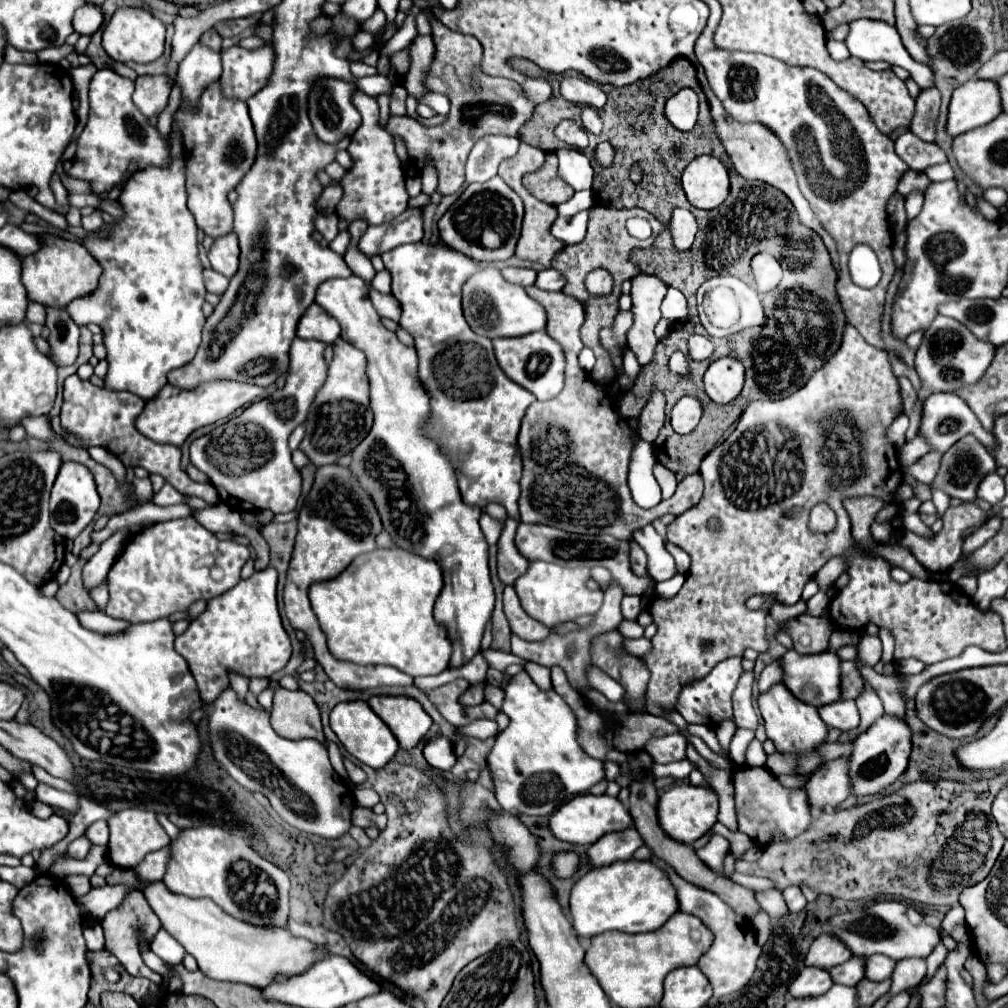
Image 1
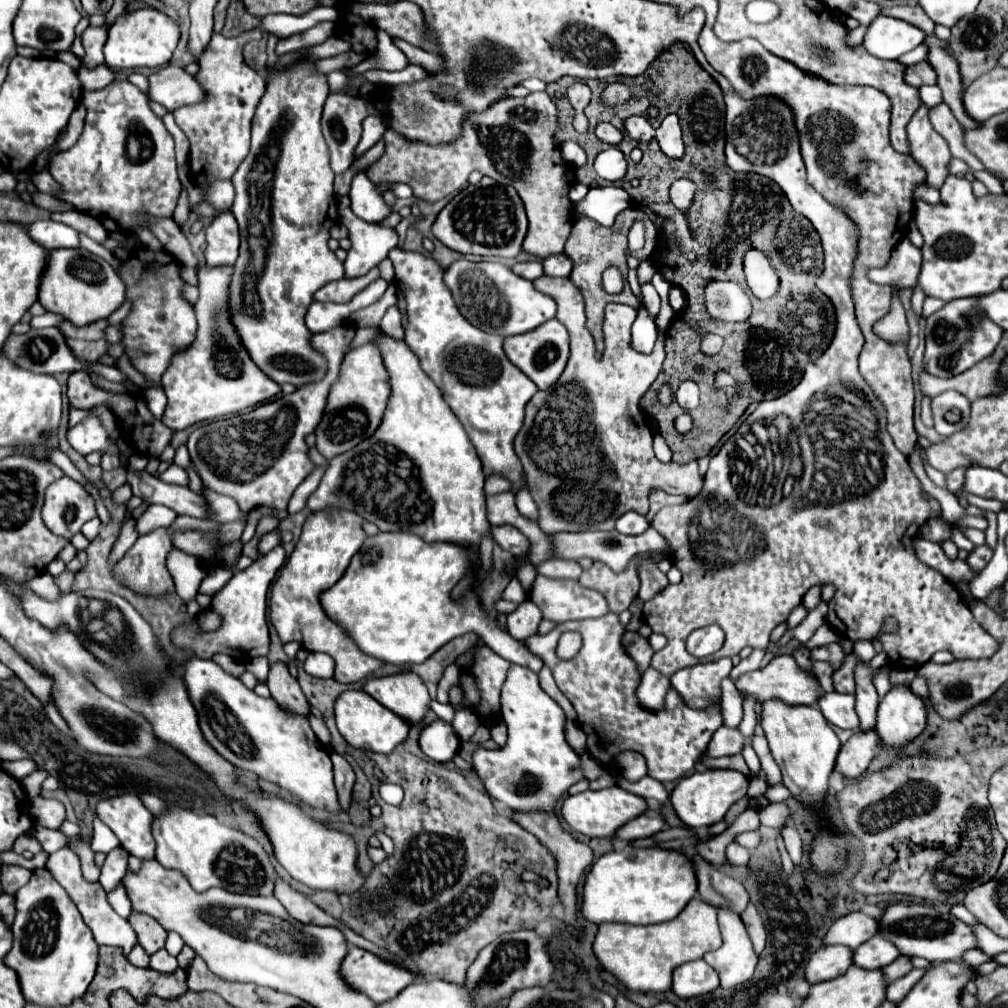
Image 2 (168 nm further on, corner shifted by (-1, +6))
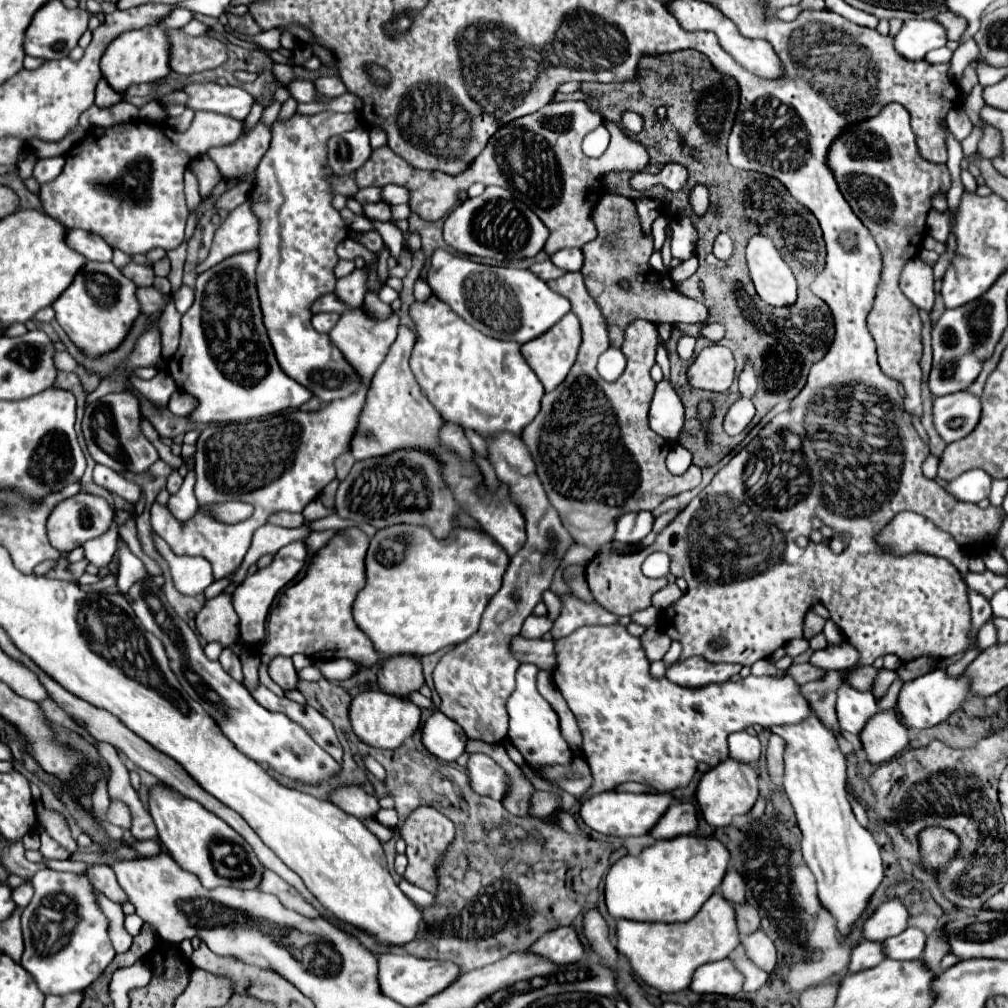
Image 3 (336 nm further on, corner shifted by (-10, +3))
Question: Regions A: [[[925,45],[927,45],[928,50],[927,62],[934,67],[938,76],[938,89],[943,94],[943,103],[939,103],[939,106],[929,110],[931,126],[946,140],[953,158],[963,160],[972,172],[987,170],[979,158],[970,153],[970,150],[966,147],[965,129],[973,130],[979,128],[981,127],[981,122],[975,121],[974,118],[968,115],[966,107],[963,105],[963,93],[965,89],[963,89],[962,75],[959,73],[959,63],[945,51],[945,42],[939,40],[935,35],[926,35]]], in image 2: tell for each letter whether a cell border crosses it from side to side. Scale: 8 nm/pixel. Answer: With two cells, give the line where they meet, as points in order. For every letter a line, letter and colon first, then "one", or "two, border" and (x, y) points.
A: two, border (943, 103), (949, 108), (955, 119), (964, 129)

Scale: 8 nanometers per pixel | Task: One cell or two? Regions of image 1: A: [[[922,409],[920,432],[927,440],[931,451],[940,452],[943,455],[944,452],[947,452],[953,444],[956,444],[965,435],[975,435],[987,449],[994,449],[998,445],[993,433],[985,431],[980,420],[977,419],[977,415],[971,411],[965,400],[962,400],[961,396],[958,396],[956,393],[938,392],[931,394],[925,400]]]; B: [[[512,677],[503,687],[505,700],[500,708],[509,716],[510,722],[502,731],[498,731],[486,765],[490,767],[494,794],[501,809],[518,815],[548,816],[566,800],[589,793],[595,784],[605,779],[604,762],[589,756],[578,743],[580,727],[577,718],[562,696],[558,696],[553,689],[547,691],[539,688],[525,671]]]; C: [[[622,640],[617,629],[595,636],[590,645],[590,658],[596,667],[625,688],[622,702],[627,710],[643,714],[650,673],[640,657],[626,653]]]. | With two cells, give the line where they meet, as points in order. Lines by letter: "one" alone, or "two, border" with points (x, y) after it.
A: one
B: one
C: one

